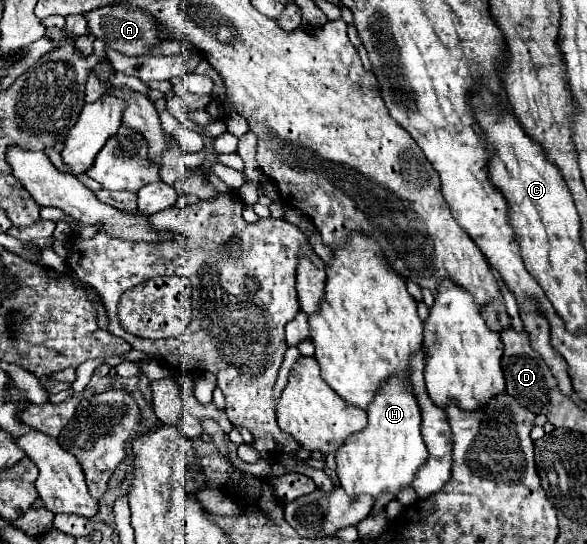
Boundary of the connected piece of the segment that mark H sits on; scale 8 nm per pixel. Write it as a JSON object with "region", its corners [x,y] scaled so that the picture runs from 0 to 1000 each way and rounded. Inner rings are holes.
{"region":[[[668,697],[644,719],[627,752],[627,781],[613,796],[589,807],[572,836],[572,869],[579,895],[596,910],[630,910],[644,917],[651,906],[678,906],[702,892],[705,873],[726,851],[729,825],[716,800],[716,748],[702,719],[678,697]]]}

